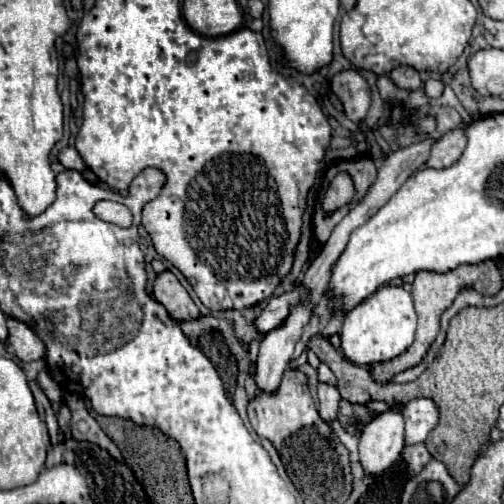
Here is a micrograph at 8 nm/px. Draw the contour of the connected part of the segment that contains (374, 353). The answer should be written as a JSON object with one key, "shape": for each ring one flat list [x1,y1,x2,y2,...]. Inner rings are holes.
{"shape":[[383,286,363,304,355,306,349,314,345,314,345,324,341,332,343,356,357,366,371,366,377,362,393,360,413,344,415,326,417,314,411,294,399,286]]}

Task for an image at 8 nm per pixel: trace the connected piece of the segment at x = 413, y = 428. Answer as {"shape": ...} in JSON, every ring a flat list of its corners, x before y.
{"shape":[[415,398,401,406,405,420,405,444,419,444,437,426,439,412,429,398]]}

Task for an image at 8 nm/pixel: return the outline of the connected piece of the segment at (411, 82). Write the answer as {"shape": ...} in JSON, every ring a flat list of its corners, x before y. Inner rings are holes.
{"shape":[[397,66,391,74,391,80,399,86,399,88,407,88,407,90,415,90,421,86,421,78,419,72,411,66]]}

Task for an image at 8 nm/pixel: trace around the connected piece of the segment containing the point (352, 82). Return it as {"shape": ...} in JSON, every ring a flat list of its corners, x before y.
{"shape":[[339,72,331,78,331,90,343,102,345,116,353,122,361,122,369,110,367,82,355,72]]}

